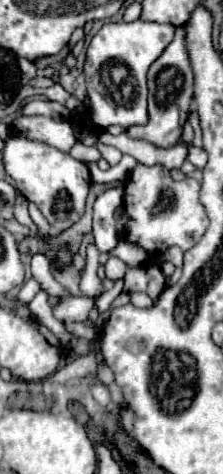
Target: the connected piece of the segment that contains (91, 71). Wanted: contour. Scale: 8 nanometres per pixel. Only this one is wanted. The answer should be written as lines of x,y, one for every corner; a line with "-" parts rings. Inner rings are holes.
134,20
134,22
108,22
100,28
100,32
92,38
84,74
88,88
88,112
86,124
94,124
96,128
122,126
128,128
132,124
144,124
148,118
146,112
146,72
150,64
164,52
164,48
174,38
174,26

